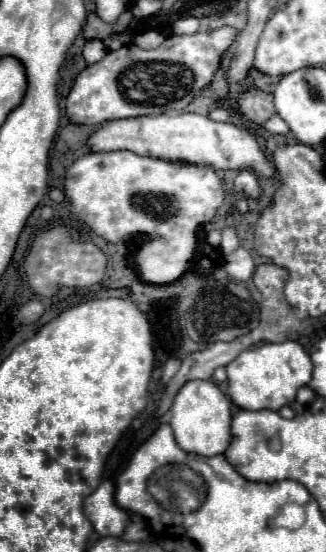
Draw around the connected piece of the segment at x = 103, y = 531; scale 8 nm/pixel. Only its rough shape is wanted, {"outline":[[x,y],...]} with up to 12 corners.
{"outline":[[104,480],[84,502],[100,536],[122,536],[130,516]]}

